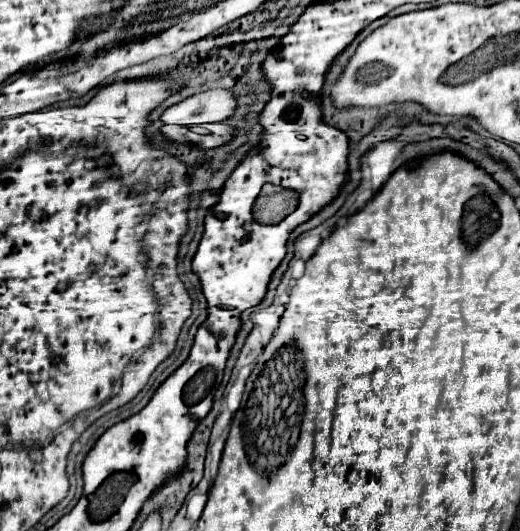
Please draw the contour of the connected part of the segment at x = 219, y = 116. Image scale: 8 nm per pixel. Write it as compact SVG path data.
M210 89L198 95L188 97L186 101L172 105L164 111L162 121L166 125L196 125L196 123L212 123L226 121L234 115L238 107L236 95L230 89Z

